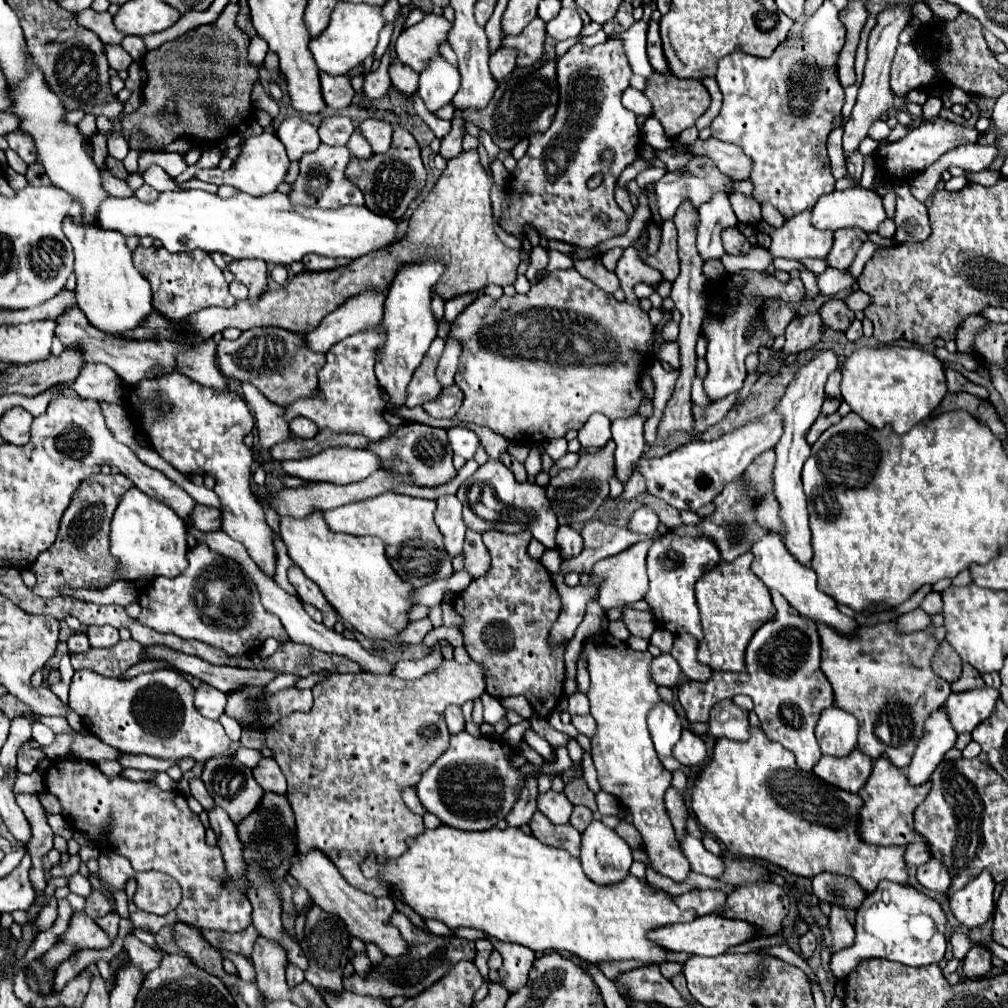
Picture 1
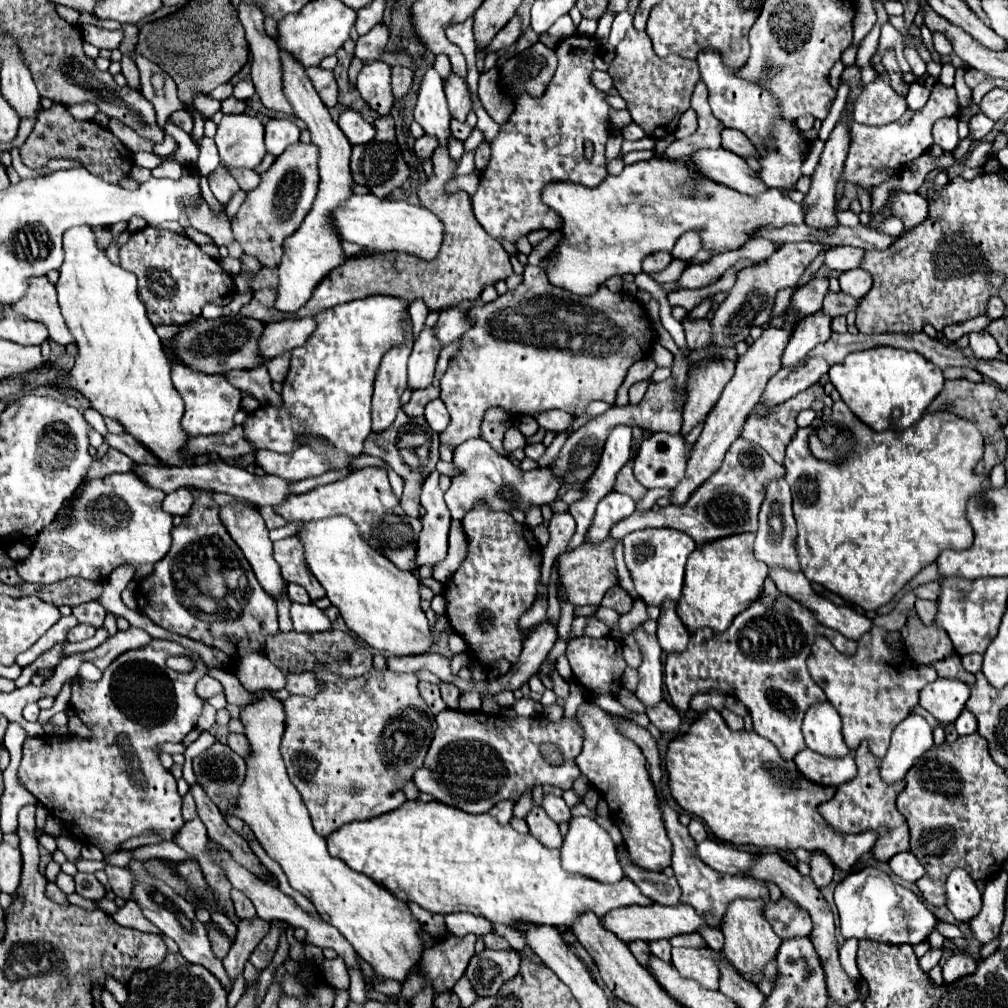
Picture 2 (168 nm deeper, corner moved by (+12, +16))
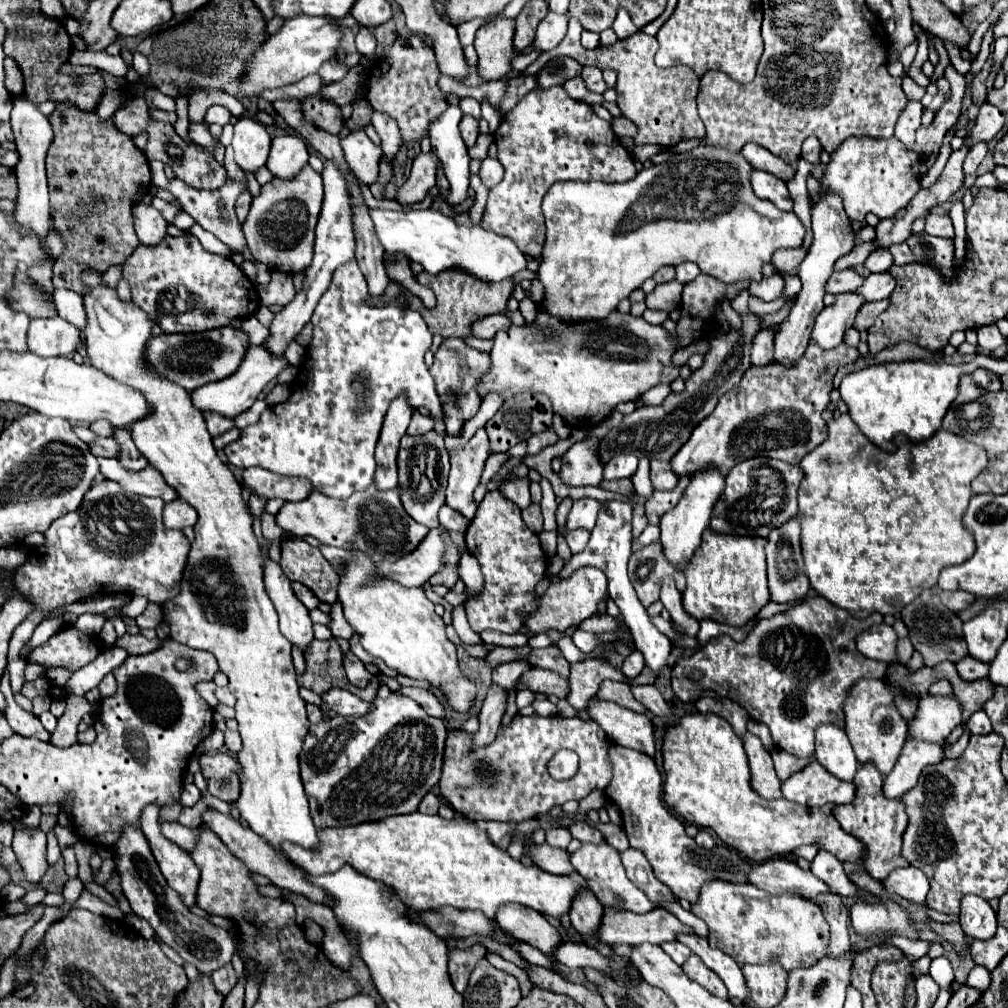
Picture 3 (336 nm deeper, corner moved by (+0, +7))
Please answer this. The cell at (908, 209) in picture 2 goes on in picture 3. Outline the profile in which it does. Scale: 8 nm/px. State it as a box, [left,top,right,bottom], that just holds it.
[924,215,954,237]

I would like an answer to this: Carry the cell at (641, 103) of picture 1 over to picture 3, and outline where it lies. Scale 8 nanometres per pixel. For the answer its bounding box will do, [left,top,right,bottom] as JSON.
[582,67,608,93]

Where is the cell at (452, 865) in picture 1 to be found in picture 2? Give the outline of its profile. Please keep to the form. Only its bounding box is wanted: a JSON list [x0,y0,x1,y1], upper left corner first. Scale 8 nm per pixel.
[326,800,706,942]

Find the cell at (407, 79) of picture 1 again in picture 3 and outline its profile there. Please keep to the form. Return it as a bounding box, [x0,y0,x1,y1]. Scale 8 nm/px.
[356,29,376,55]

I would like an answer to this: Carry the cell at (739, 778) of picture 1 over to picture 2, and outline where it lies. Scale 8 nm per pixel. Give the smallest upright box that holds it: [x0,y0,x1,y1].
[664,710,876,872]

